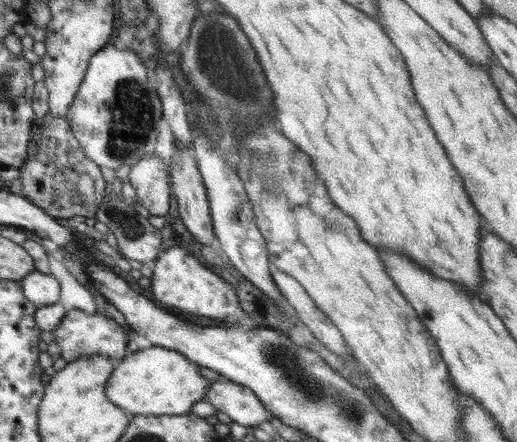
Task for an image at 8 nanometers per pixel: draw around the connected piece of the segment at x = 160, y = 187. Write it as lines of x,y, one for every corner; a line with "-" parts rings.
156,154
143,157
130,167
129,180
136,190
136,198
150,216
168,213
172,194
168,175
164,161

